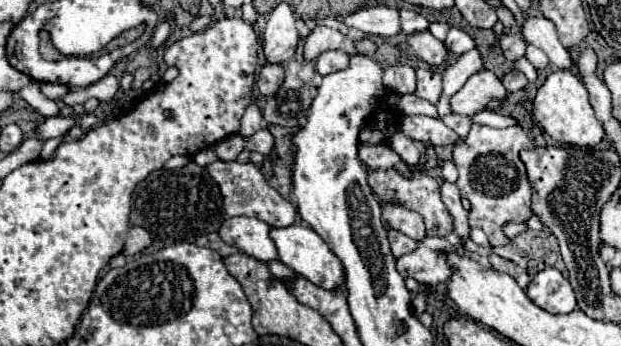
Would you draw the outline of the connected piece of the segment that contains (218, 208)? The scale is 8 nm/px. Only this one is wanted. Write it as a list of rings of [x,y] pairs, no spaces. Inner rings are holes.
[[[190,161],[182,169],[160,169],[152,171],[144,181],[140,181],[132,195],[130,223],[144,227],[154,239],[160,239],[164,245],[174,243],[194,243],[198,237],[216,233],[226,219],[222,209],[222,195],[216,185],[216,203],[214,203],[214,179],[206,173],[206,167]]]

